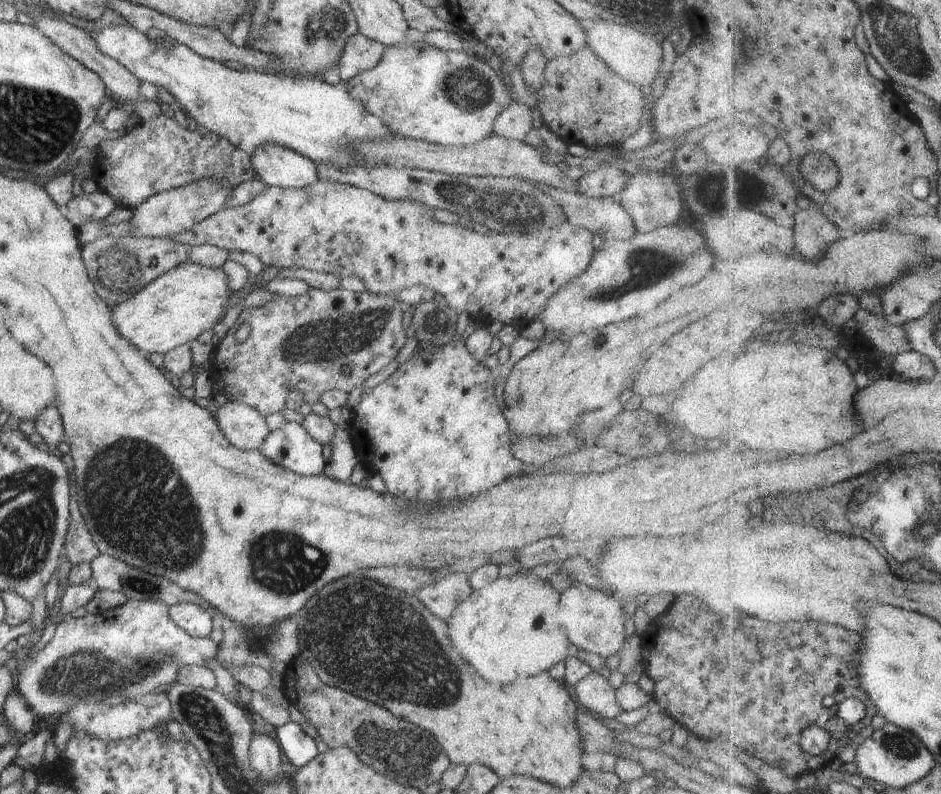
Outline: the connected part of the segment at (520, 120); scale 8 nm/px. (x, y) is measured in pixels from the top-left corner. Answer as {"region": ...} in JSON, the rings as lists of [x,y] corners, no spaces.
{"region":[[[515,100],[494,120],[493,133],[497,136],[523,141],[530,132],[537,132],[531,108]]]}

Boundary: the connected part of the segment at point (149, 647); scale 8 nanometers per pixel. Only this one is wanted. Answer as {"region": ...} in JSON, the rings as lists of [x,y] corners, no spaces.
{"region":[[[128,599],[125,604],[100,612],[87,614],[83,618],[72,618],[69,614],[59,622],[52,640],[37,653],[33,660],[21,662],[16,669],[15,691],[24,698],[37,722],[44,722],[64,715],[68,708],[90,702],[100,702],[110,696],[133,699],[138,694],[167,690],[176,684],[180,668],[187,666],[206,667],[206,660],[217,656],[219,646],[207,638],[193,638],[179,628],[170,618],[162,602],[142,602]]]}

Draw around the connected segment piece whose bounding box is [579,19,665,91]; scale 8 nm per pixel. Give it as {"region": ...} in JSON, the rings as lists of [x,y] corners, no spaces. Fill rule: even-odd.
{"region":[[[580,19],[580,24],[584,28],[586,40],[588,40],[587,47],[598,56],[614,72],[618,74],[624,82],[636,86],[641,91],[644,86],[648,84],[661,84],[665,78],[659,66],[662,61],[662,46],[660,42],[656,42],[652,36],[634,32],[628,26],[618,26],[614,22],[602,22],[602,20],[585,20]]]}

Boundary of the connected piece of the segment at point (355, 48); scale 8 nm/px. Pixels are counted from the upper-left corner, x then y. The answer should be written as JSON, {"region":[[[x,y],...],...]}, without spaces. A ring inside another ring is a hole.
{"region":[[[354,34],[344,46],[338,69],[340,79],[346,82],[358,74],[375,68],[382,60],[386,48],[384,44],[370,40],[366,36]]]}

